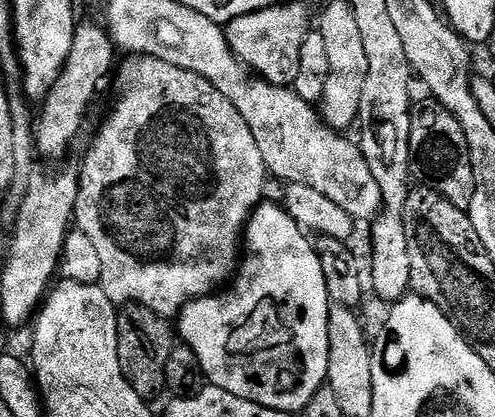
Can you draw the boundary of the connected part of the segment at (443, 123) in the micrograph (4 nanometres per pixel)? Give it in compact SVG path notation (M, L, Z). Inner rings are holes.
M429 104L426 110L418 109L411 120L409 172L414 183L443 196L451 204L455 204L455 208L466 212L471 208L471 200L475 196L475 172L471 164L467 136L463 136L463 128L459 128L459 122L449 112L436 105Z

